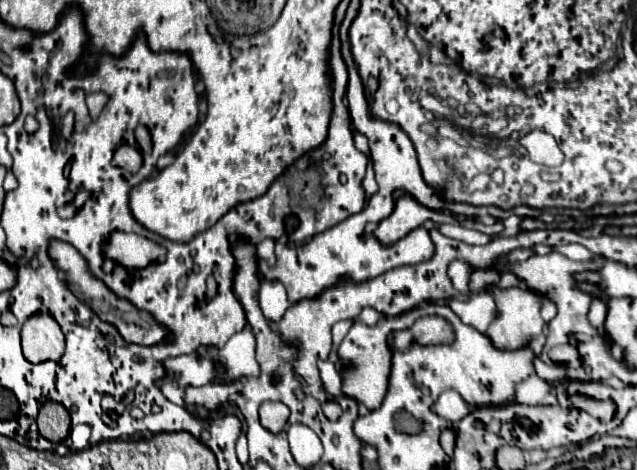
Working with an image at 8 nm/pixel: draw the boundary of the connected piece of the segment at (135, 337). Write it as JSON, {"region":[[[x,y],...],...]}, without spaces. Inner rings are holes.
{"region":[[[52,240],[50,244],[50,256],[52,260],[58,264],[58,268],[66,274],[66,280],[70,284],[70,290],[80,298],[84,300],[102,320],[108,320],[110,324],[114,324],[122,338],[126,342],[134,342],[134,344],[146,344],[146,346],[152,346],[152,344],[158,344],[160,340],[164,340],[166,336],[166,328],[160,328],[160,324],[156,324],[156,320],[152,322],[152,326],[140,326],[142,324],[142,312],[138,312],[128,300],[118,300],[98,278],[94,278],[90,272],[88,272],[88,266],[86,266],[86,260],[80,256],[80,252],[66,244],[66,242],[58,242],[58,240]],[[136,318],[140,318],[136,324]]]}

